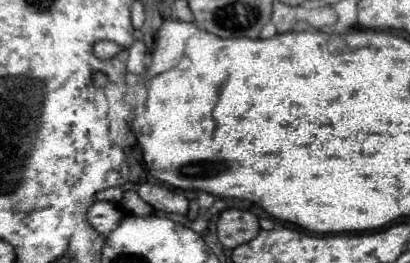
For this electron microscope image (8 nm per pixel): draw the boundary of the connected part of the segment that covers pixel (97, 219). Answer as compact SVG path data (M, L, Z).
M96 202L88 210L90 224L102 234L110 234L120 224L122 218L124 218L124 210L114 202Z

